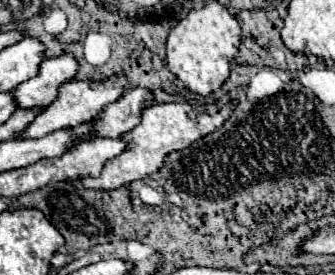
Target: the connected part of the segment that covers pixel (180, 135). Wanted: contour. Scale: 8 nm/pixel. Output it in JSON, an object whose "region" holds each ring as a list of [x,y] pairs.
{"region":[[[232,99],[222,109],[218,109],[216,115],[204,115],[204,113],[198,113],[188,103],[150,105],[142,113],[142,123],[138,127],[134,127],[132,131],[122,135],[122,139],[128,143],[128,149],[124,153],[120,153],[118,157],[110,159],[104,165],[100,177],[96,177],[96,179],[74,179],[72,183],[76,187],[84,187],[84,189],[90,187],[90,189],[112,191],[112,189],[118,189],[118,187],[128,185],[132,181],[144,179],[144,177],[162,169],[166,155],[170,155],[174,151],[182,151],[182,149],[190,147],[192,143],[196,143],[198,139],[202,139],[202,137],[214,133],[218,127],[222,127],[222,123],[226,123],[226,119],[234,113],[236,107],[238,107],[238,99]]]}

